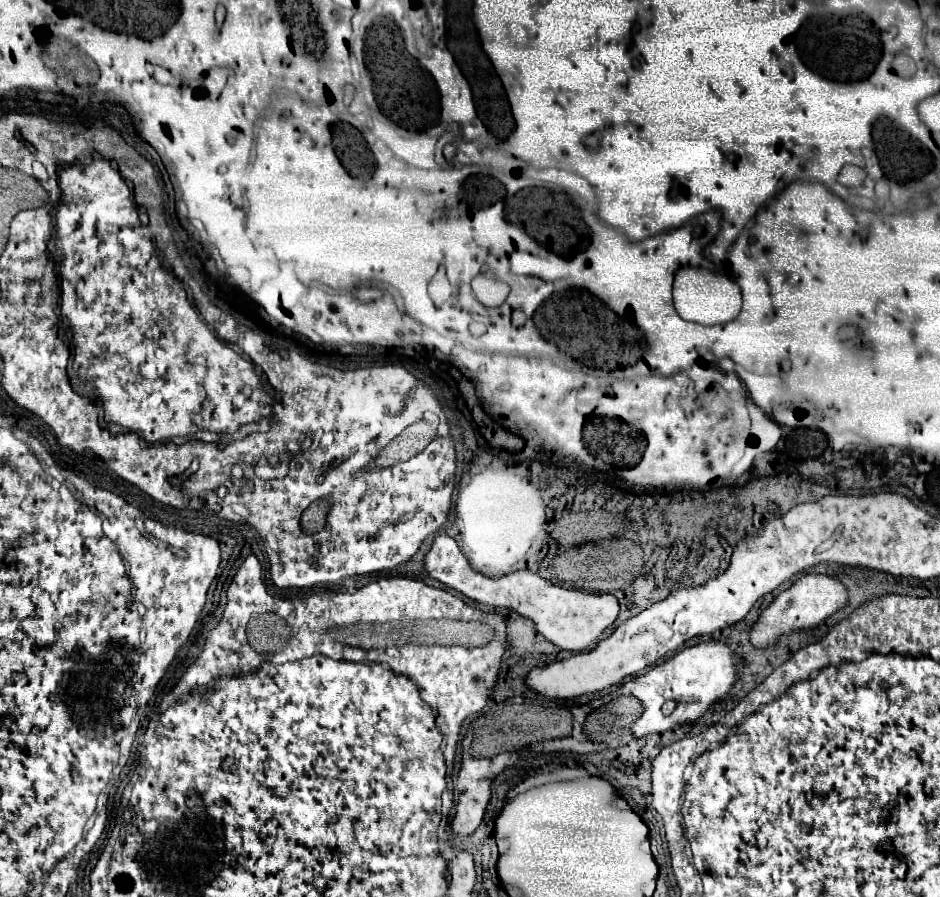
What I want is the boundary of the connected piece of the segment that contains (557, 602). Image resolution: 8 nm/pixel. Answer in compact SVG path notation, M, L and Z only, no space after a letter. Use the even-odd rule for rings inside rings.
M444 533L434 537L430 551L424 555L424 569L432 579L464 593L478 603L518 611L522 617L534 621L538 632L562 650L584 651L590 645L598 643L600 635L616 621L620 613L620 605L614 595L562 589L532 571L516 571L500 579L490 579L472 569L468 559L458 549L456 541Z

